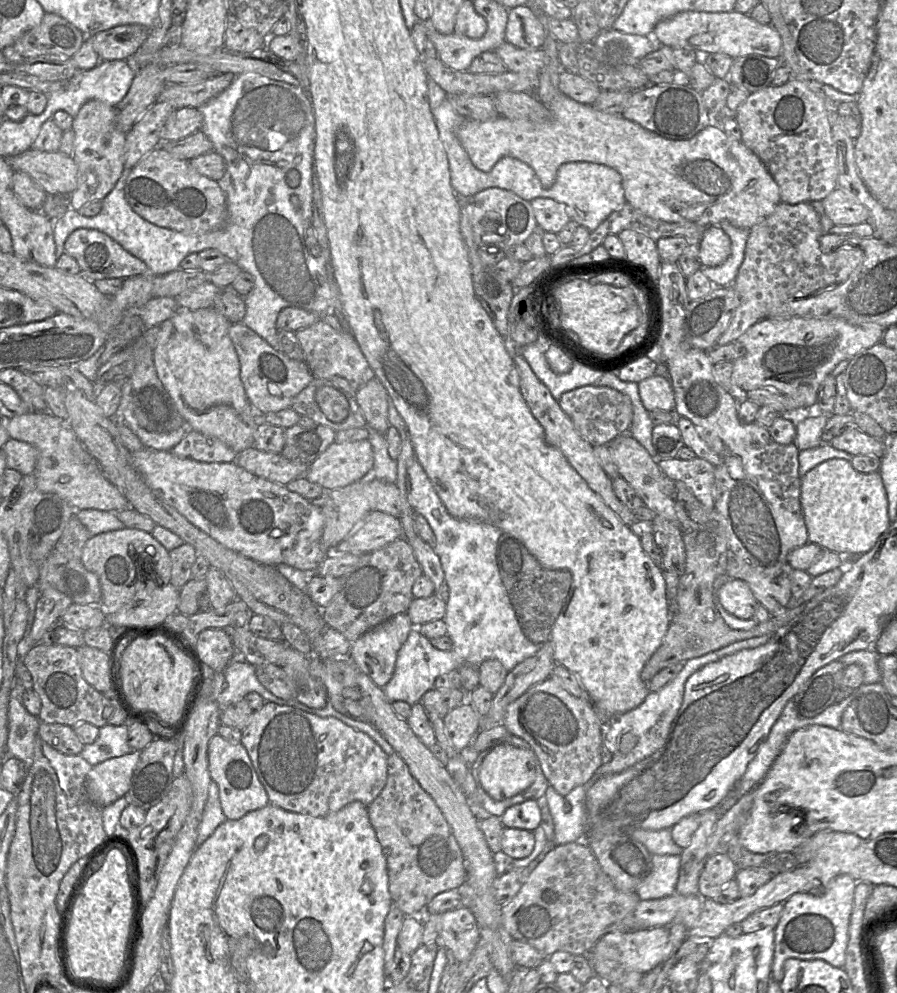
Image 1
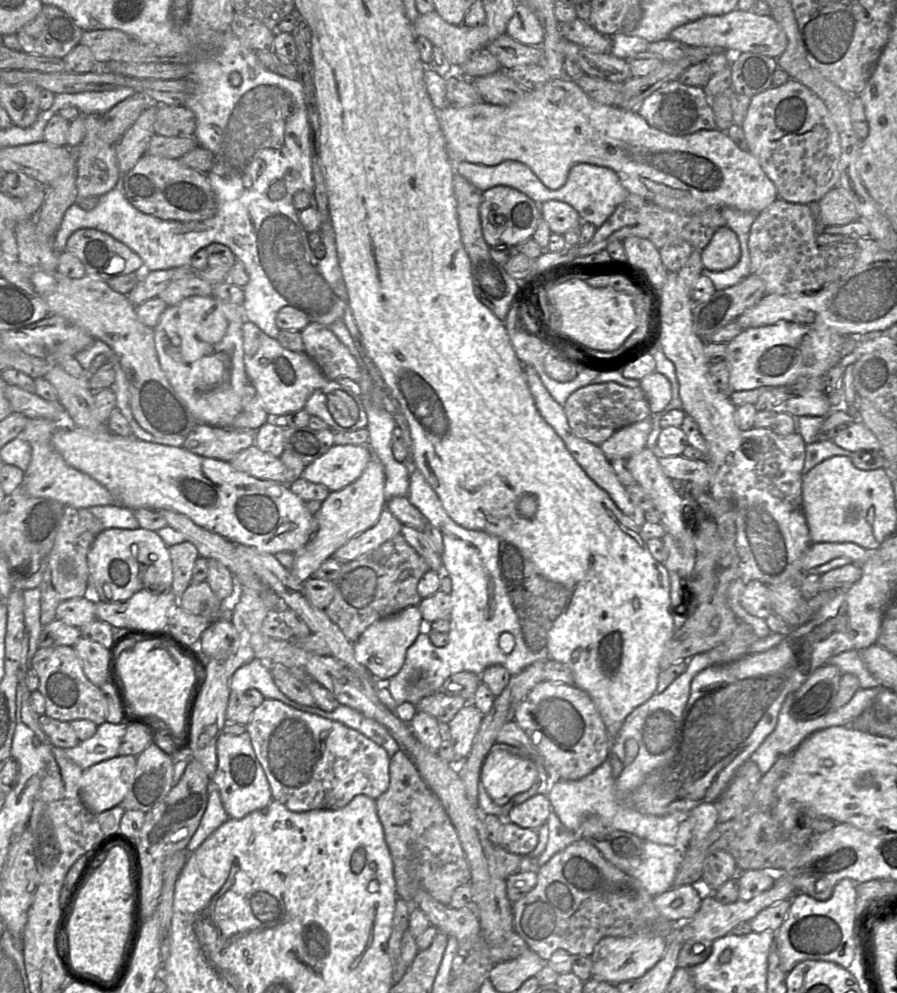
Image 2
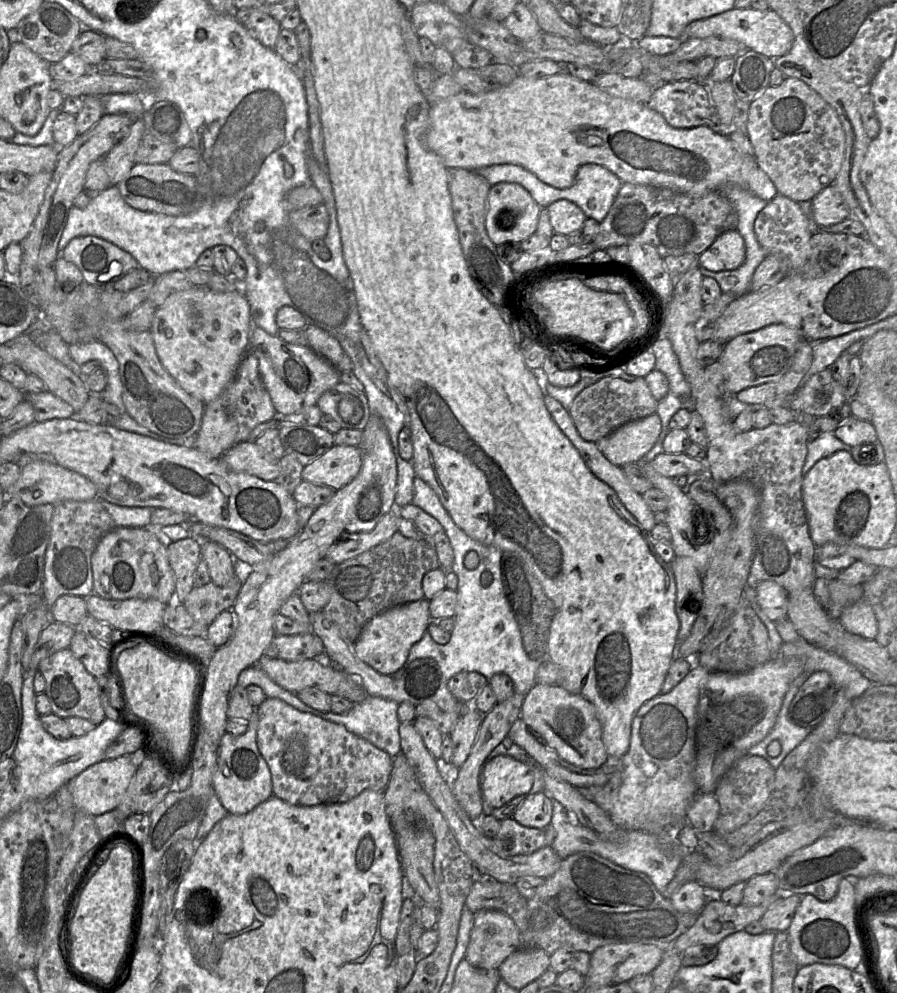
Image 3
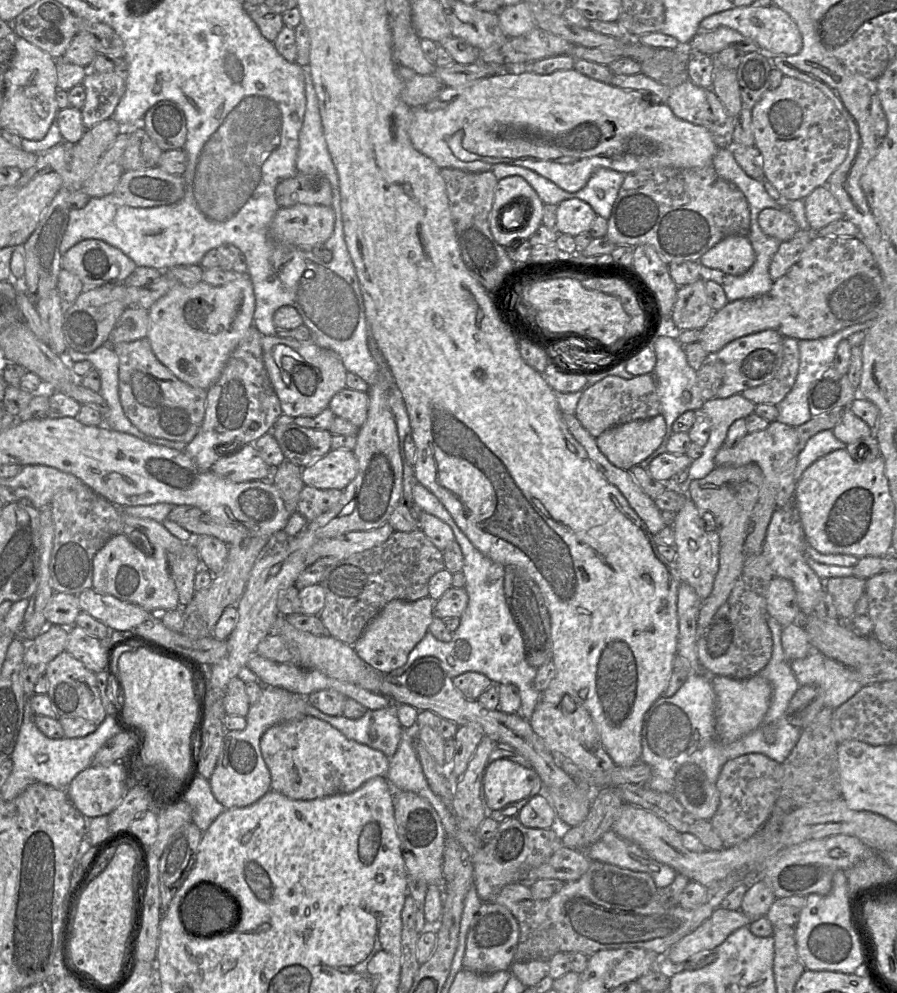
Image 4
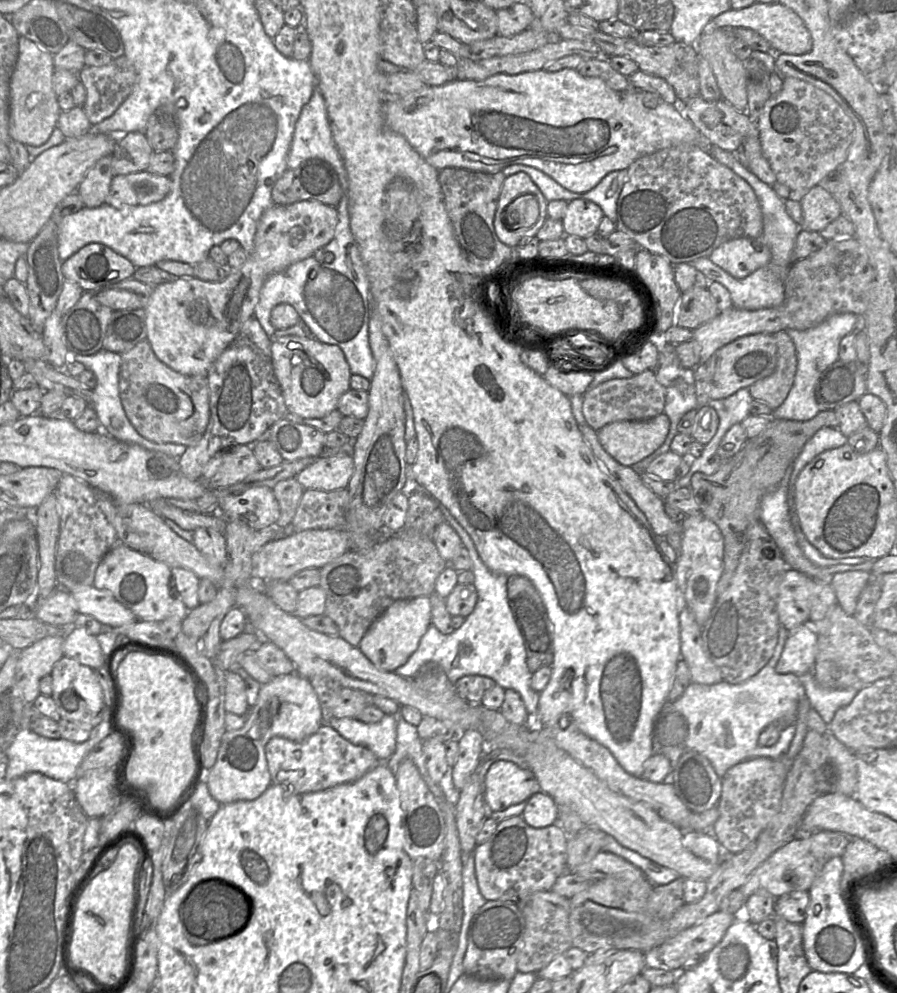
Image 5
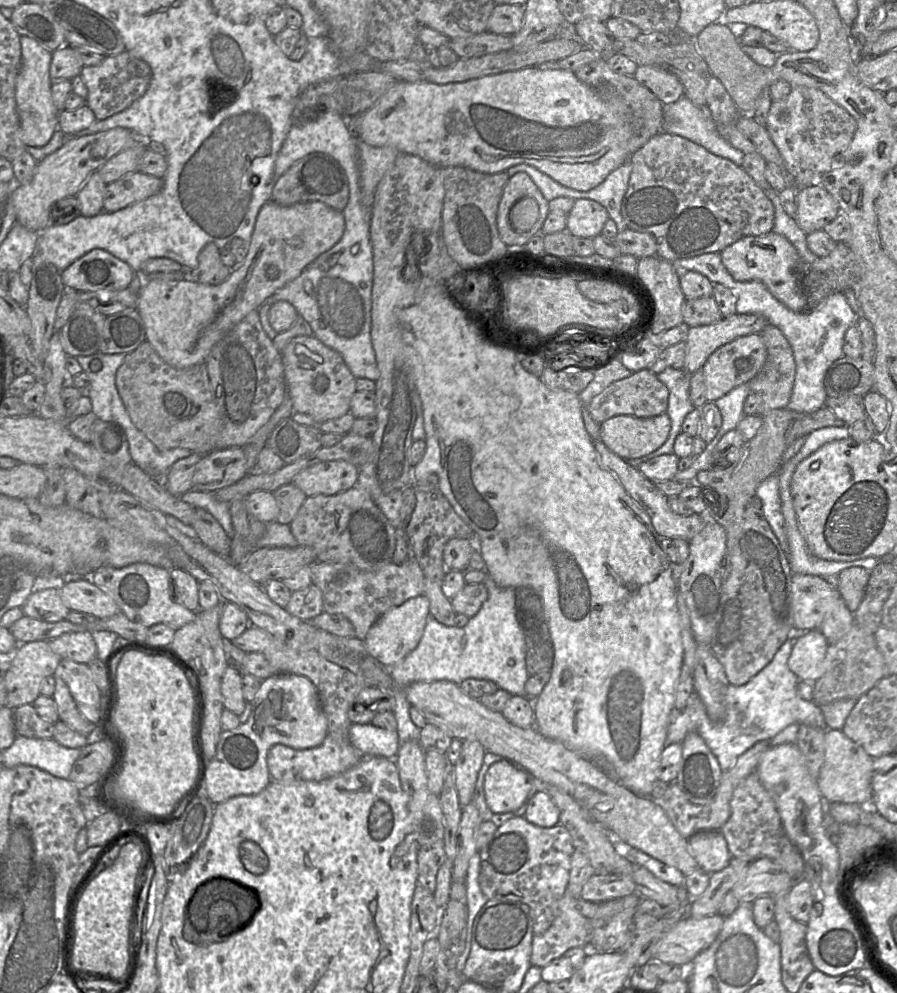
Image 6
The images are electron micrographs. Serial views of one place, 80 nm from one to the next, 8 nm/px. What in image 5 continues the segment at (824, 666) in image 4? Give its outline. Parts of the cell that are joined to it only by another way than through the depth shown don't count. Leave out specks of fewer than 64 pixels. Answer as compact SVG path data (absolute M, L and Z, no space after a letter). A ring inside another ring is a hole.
M808 672L798 677L811 707L818 712L828 725L836 711L850 704L859 691L855 688L824 688L816 682L813 672Z

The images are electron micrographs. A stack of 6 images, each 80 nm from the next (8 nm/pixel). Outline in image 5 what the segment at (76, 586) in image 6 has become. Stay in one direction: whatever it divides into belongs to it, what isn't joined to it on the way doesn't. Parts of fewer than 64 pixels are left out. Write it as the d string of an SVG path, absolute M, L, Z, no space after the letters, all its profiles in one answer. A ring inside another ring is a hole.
M89 586L70 593L78 613L90 615L104 626L119 628L137 619L131 610L105 589Z

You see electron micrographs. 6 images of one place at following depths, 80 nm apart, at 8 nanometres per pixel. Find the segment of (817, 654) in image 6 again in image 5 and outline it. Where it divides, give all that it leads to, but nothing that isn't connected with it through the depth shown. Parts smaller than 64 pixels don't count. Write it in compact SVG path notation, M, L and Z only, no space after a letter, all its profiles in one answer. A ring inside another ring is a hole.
M808 624L791 631L776 665L780 674L793 673L797 676L813 672L816 661L818 636Z

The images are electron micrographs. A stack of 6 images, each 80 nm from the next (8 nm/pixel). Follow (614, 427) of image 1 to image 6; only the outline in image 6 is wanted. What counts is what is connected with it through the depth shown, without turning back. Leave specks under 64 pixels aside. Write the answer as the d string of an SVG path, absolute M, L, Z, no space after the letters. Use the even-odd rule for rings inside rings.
M645 368L607 386L591 400L589 412L598 424L617 415L631 415L639 418L654 417L666 412L668 396L668 388L657 378L655 373Z

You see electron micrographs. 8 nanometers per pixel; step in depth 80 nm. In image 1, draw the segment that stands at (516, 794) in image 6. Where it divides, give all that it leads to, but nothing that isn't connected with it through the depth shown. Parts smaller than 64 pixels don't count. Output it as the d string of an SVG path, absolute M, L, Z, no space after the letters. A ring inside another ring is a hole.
M498 743L492 747L479 769L481 786L497 801L523 792L535 778L536 757L533 752L508 743Z

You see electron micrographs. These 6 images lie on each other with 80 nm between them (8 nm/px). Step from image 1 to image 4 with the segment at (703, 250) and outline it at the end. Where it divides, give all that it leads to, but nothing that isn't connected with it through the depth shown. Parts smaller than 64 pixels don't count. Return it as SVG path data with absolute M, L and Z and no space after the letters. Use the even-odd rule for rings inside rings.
M743 235L722 239L699 258L702 265L735 276L746 273L754 262L754 249L747 236Z

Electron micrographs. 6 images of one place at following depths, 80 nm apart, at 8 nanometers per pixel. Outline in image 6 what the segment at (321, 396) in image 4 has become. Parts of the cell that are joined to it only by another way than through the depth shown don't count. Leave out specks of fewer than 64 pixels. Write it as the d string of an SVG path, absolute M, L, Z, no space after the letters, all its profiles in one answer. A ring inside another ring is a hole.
M298 336L290 340L281 353L287 393L294 412L308 414L317 423L341 417L349 412L356 389L356 378L343 357L316 337Z

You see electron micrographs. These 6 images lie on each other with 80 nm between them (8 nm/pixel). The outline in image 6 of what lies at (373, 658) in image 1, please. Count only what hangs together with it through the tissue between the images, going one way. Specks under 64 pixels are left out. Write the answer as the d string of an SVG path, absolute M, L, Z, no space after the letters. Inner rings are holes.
M424 594L388 610L378 618L364 639L369 654L385 667L393 667L418 646L429 616L430 602Z

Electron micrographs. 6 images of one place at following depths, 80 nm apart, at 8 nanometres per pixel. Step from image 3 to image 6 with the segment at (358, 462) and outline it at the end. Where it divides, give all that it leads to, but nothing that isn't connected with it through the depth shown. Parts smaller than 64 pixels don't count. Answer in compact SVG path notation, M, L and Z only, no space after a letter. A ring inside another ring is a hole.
M344 460L316 463L292 480L306 496L335 495L357 485L359 468Z

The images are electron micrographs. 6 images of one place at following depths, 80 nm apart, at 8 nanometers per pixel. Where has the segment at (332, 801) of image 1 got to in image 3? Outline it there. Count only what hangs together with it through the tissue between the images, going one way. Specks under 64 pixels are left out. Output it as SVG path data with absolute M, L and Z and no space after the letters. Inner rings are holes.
M279 698L266 699L256 707L258 716L257 746L272 777L273 795L293 805L344 803L362 791L384 791L392 771L392 757L367 740L307 712L301 712Z

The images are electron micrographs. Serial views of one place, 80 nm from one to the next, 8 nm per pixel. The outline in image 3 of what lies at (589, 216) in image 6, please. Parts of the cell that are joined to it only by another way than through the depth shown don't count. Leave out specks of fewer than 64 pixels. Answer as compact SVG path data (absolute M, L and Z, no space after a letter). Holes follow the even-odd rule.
M560 199L547 207L551 226L556 234L569 235L583 227L587 219L582 209L570 200Z

